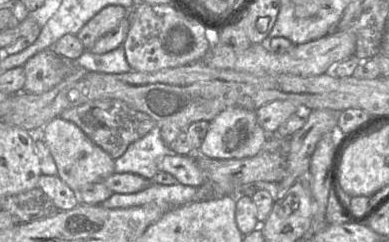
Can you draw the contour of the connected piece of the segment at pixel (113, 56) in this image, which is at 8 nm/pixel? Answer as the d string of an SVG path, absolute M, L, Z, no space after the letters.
M123 44L104 54L95 54L90 50L85 50L84 53L75 60L75 64L80 69L100 73L118 74L132 71L127 62Z

